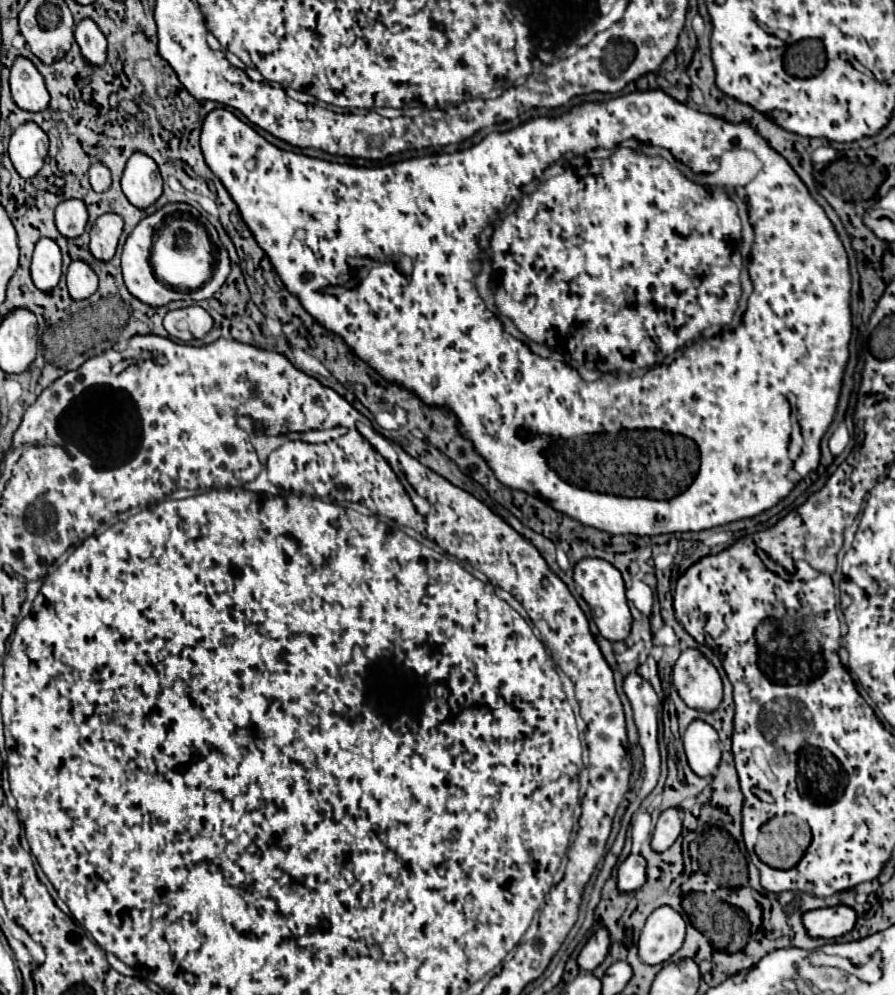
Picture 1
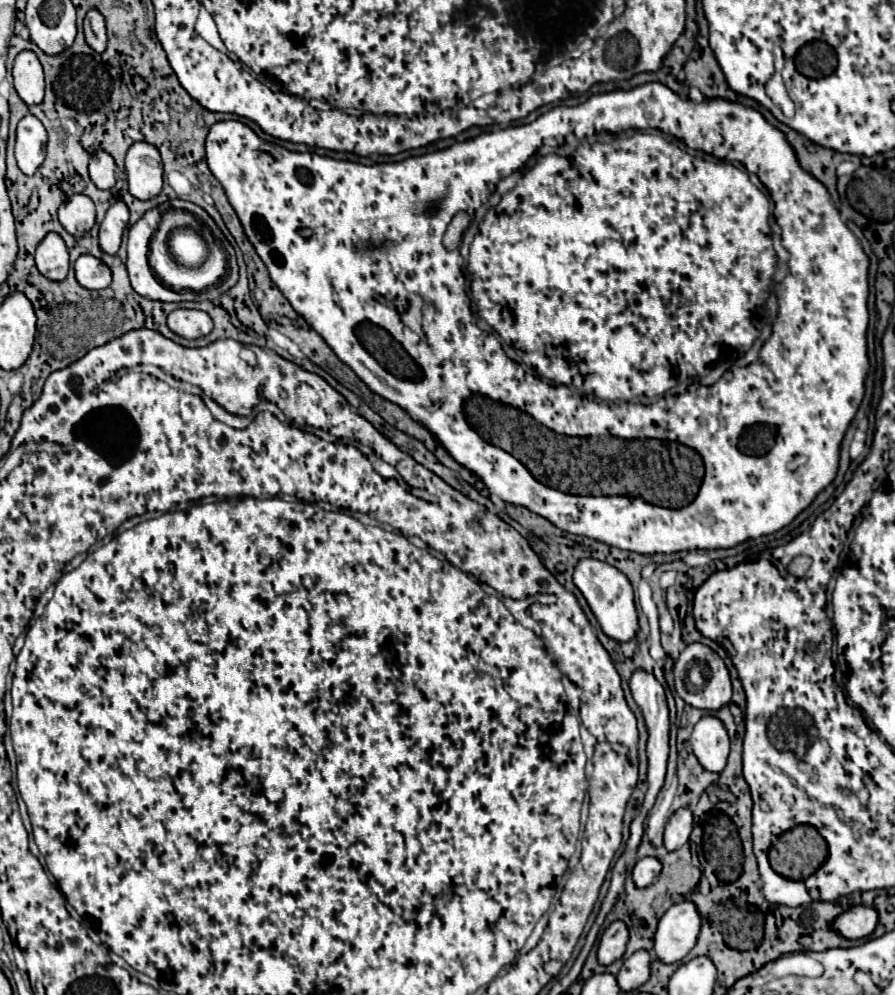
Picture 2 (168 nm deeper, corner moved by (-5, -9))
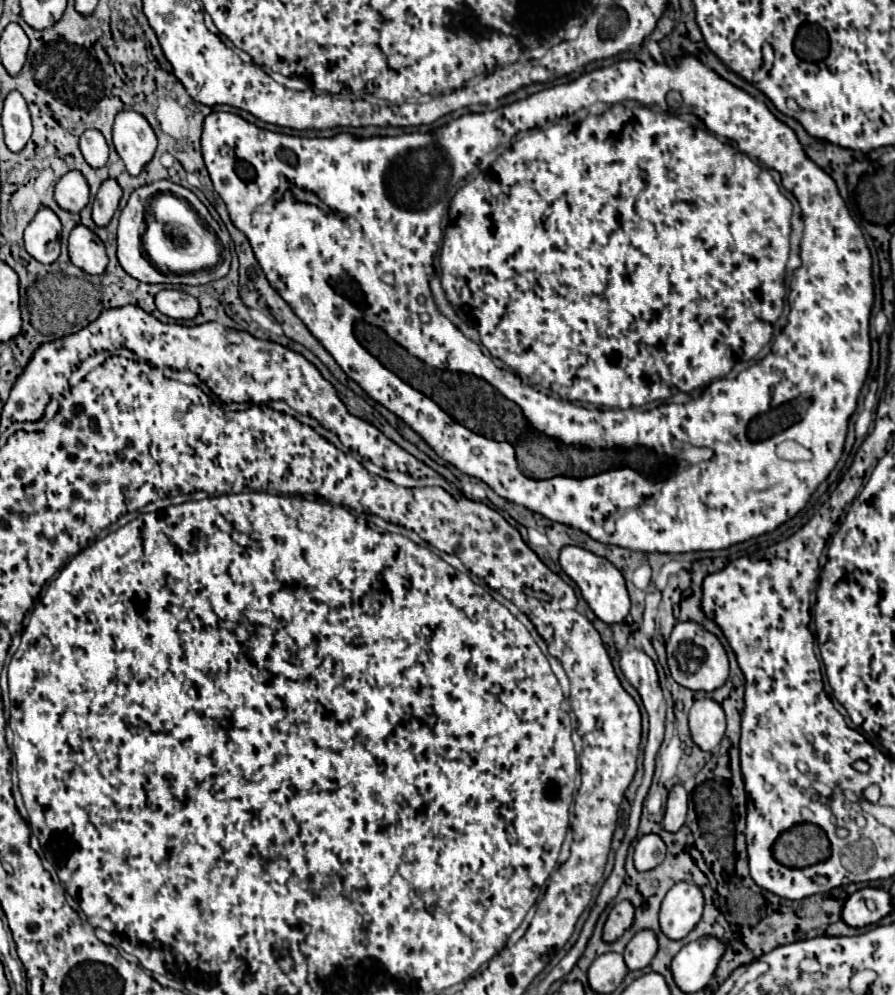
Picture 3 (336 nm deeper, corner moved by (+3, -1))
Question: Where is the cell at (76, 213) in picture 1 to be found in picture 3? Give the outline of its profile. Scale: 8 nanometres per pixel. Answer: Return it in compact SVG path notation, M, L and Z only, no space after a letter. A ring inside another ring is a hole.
M78 170L64 174L56 184L54 200L62 210L78 214L88 204L88 184L84 176Z

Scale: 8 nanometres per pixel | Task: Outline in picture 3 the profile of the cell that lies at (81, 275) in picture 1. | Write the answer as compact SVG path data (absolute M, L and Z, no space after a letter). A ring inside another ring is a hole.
M76 226L68 238L70 262L84 270L86 274L104 274L108 266L108 256L100 238L86 226Z

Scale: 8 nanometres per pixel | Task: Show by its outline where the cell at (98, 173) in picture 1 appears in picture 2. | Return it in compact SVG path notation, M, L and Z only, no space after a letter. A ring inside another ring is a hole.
M98 150L90 158L90 178L92 178L92 182L100 190L114 188L114 182L116 182L116 162L114 162L114 158L108 152Z

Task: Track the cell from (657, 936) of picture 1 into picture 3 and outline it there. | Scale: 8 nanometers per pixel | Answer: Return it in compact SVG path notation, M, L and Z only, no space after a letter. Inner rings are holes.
M674 884L660 908L660 930L670 940L682 940L702 918L704 898L696 884Z

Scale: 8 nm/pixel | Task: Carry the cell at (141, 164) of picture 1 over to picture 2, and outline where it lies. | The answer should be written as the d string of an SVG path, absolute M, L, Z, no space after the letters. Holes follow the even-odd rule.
M140 140L134 142L126 154L126 172L130 194L148 200L162 190L162 158L156 146Z

